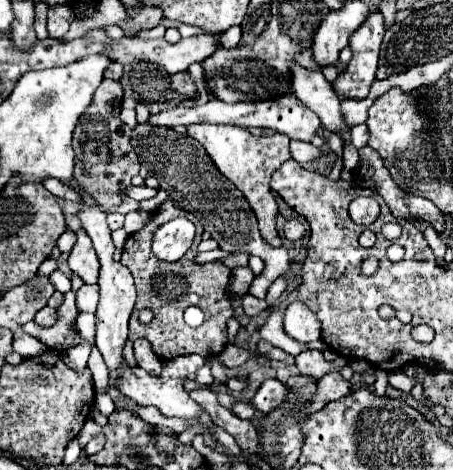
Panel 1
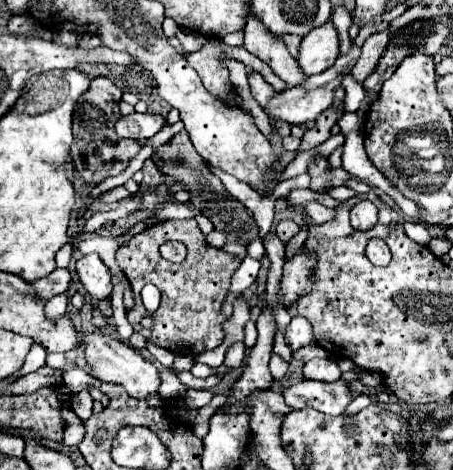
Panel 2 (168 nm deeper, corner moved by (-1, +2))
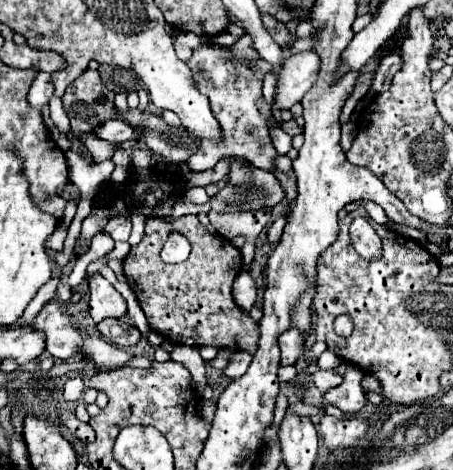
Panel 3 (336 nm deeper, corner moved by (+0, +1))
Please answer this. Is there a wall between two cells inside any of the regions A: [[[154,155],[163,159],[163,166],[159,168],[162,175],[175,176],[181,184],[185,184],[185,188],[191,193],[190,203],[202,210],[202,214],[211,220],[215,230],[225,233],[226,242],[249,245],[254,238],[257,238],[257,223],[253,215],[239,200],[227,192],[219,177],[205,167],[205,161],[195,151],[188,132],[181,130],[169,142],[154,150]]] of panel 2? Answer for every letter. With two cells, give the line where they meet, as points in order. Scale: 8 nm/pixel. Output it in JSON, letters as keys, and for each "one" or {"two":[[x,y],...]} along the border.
{"A":"one"}

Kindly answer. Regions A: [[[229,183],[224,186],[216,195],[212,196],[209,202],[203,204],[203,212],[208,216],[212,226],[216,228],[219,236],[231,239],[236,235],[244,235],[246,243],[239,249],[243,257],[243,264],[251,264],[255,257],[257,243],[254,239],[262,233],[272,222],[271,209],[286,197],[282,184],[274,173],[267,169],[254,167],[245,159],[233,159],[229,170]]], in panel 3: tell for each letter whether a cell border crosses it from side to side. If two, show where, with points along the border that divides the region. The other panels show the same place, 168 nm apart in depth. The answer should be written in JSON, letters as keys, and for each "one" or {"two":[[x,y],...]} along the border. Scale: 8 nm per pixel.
{"A":{"two":[[271,208],[259,207],[246,211],[229,212],[219,212],[211,209],[206,213]]}}

